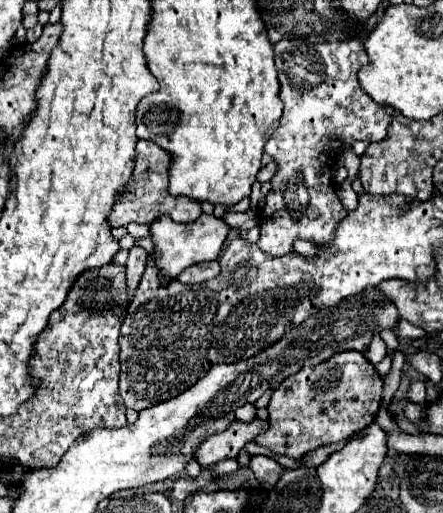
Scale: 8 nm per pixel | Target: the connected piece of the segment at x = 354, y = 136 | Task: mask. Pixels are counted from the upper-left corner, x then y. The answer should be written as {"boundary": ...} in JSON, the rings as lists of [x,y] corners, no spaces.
{"boundary":[[[282,39],[274,45],[274,63],[278,71],[280,83],[280,99],[284,103],[284,113],[278,129],[266,143],[266,153],[278,163],[278,171],[272,177],[272,191],[266,197],[266,207],[260,213],[260,231],[262,237],[258,247],[264,253],[274,257],[288,255],[292,251],[292,243],[296,239],[314,241],[318,245],[326,245],[334,237],[334,229],[340,219],[348,215],[342,207],[334,183],[332,183],[332,167],[336,163],[338,149],[344,145],[352,145],[354,141],[382,141],[390,127],[390,113],[376,105],[358,85],[356,75],[360,65],[368,63],[366,51],[358,39],[350,39],[344,43],[314,43],[308,45],[300,39]]]}

